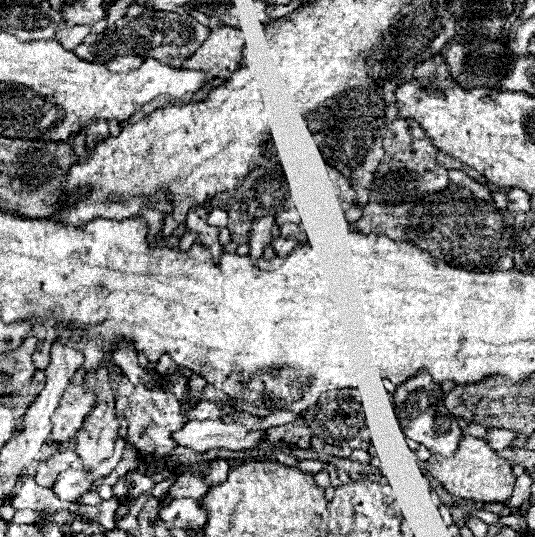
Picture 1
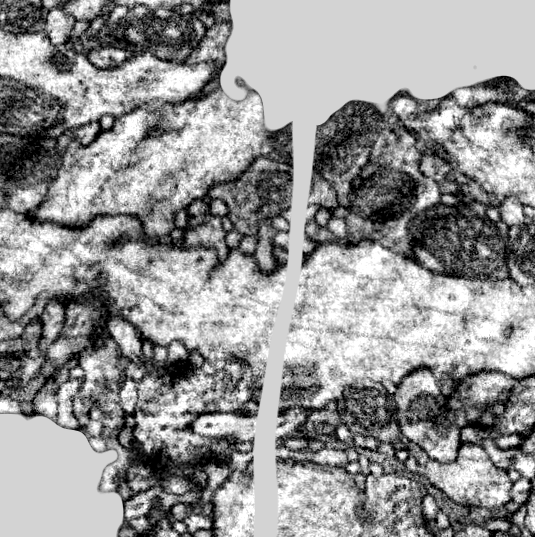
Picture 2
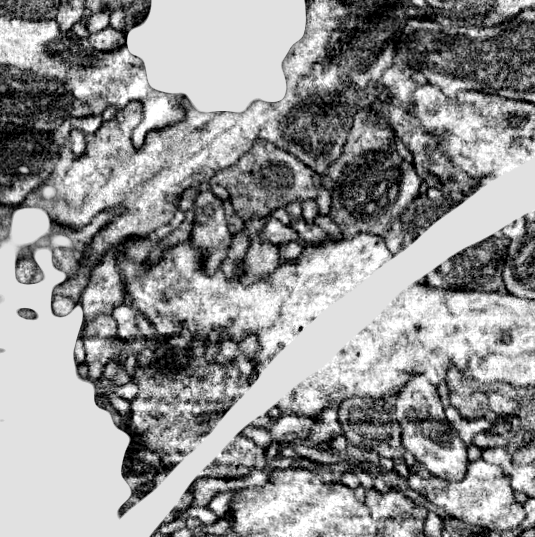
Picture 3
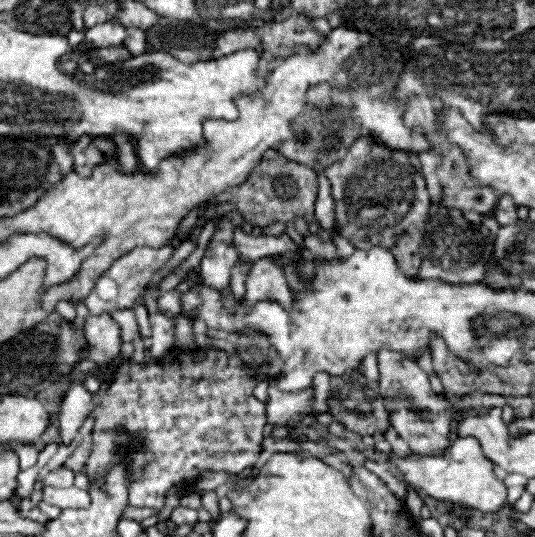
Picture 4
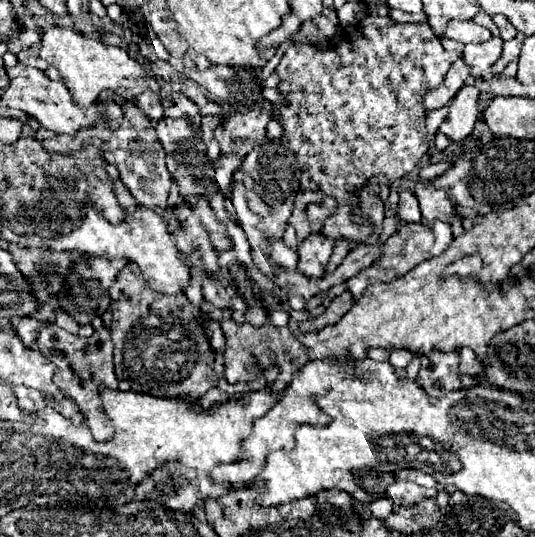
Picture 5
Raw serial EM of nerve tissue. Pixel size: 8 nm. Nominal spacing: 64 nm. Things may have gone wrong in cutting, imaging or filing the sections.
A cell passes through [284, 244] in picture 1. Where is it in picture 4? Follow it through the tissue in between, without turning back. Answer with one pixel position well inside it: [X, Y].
[254, 248]

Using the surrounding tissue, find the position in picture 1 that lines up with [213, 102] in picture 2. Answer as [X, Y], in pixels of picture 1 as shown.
[216, 106]

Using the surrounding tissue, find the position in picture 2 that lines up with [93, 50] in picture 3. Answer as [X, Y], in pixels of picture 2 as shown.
[87, 63]

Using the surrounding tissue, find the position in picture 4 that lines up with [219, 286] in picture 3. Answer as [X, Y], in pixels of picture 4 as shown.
[227, 295]

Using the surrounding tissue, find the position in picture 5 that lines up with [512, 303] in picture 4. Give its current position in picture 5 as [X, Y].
[30, 239]

